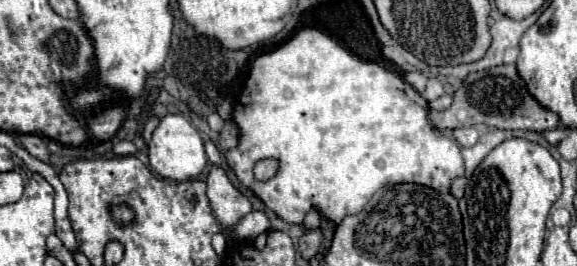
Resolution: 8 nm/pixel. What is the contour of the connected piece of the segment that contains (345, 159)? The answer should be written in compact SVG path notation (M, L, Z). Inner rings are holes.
M301 29L295 33L295 37L291 37L285 45L281 45L279 49L271 51L271 53L263 53L259 55L255 61L253 61L253 69L251 69L251 75L247 79L247 85L241 93L241 97L237 99L237 103L233 105L233 115L231 119L235 121L235 125L239 127L239 143L235 149L229 149L225 151L225 157L227 157L227 165L233 169L235 177L247 187L251 189L267 209L271 209L279 219L283 219L285 223L291 223L291 225L301 225L305 215L315 209L321 217L333 221L333 223L341 223L343 217L347 215L353 215L357 211L361 211L365 207L365 203L369 203L369 199L373 197L373 193L389 183L421 183L421 185L427 185L427 187L433 187L441 193L447 193L449 187L451 187L451 181L459 175L465 173L465 165L463 165L463 155L461 155L461 147L457 145L455 139L451 137L445 137L441 135L441 131L437 131L429 117L429 105L427 101L421 97L419 91L415 91L407 81L403 81L403 77L399 77L397 73L393 71L387 71L385 67L377 65L377 63L371 63L371 61L363 61L355 55L351 55L349 51L345 51L339 43L335 43L331 37L327 37L325 33L321 33L319 29ZM261 159L277 159L279 161L279 171L275 177L271 177L269 181L265 183L259 183L255 181L253 177L253 167L257 161Z

